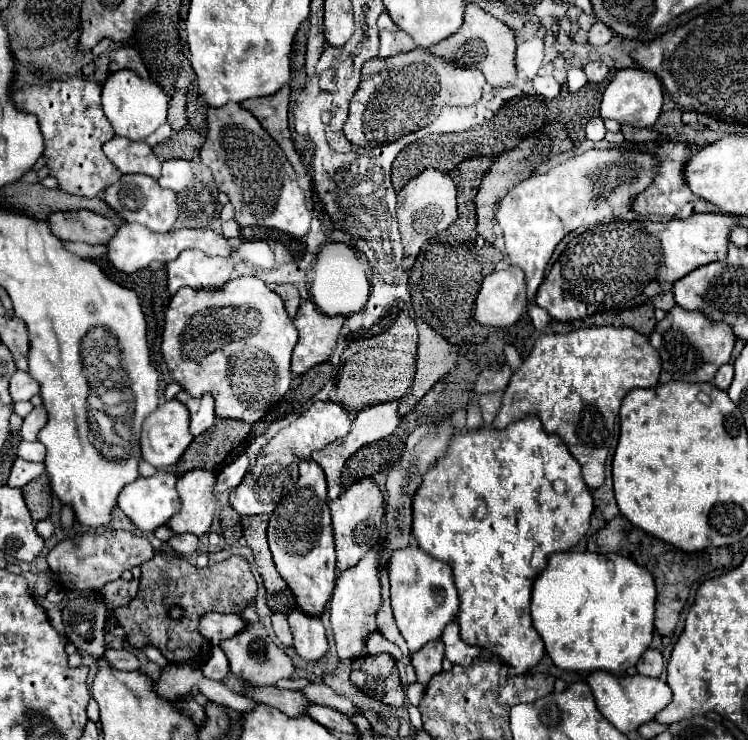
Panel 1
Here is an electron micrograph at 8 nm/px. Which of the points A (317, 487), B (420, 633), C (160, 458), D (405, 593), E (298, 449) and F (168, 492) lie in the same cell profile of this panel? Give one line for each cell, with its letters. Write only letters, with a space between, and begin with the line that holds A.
A
B D
C
E
F

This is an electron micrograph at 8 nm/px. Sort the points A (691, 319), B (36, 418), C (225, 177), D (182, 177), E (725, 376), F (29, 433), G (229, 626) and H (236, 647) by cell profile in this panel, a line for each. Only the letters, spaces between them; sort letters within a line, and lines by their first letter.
A
B F
C
D
E
G
H

